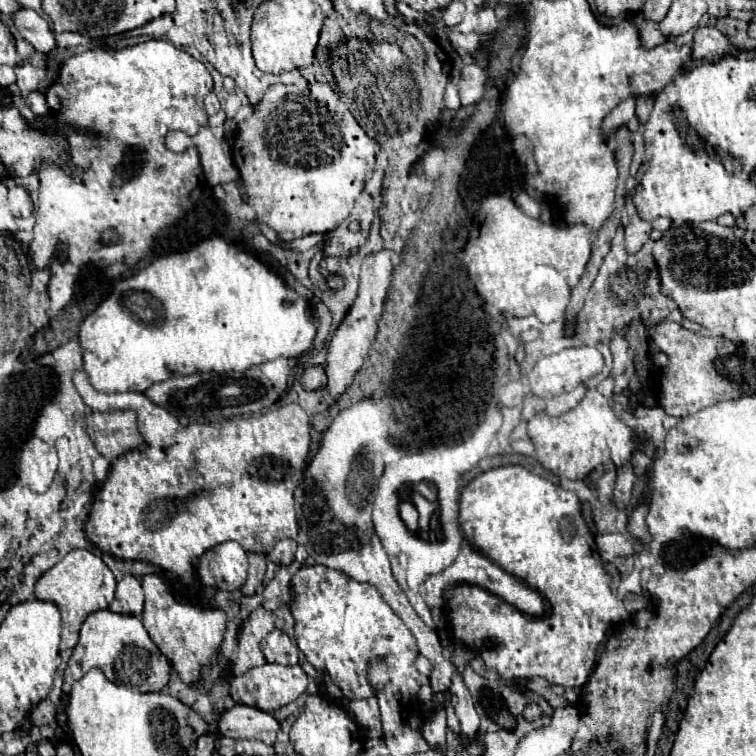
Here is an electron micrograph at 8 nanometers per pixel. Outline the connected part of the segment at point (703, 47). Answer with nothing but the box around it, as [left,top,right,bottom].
[686,26,746,68]

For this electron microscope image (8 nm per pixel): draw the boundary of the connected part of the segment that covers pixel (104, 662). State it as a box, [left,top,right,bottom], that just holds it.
[66,610,170,692]

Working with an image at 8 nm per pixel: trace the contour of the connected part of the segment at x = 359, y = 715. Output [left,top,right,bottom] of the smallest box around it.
[348,698,383,738]

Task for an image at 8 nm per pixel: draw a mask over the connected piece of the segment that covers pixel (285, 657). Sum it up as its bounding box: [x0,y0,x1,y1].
[262,630,298,664]

